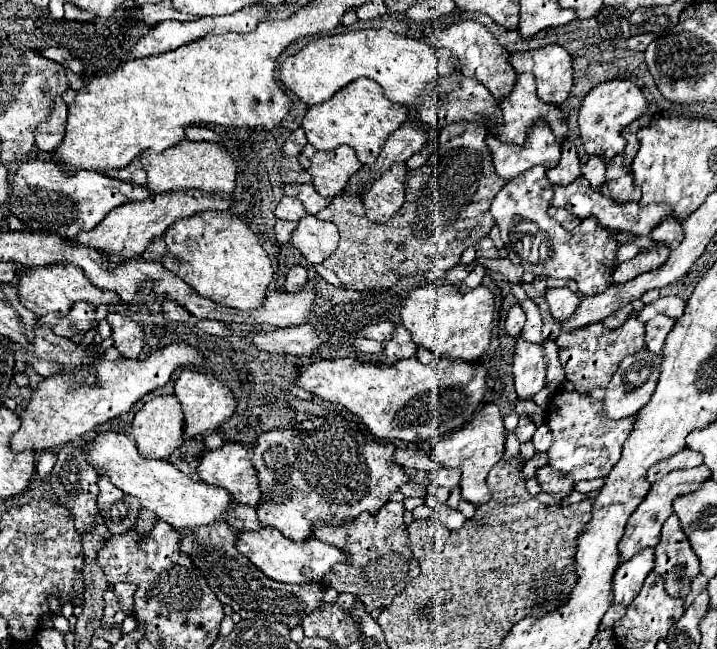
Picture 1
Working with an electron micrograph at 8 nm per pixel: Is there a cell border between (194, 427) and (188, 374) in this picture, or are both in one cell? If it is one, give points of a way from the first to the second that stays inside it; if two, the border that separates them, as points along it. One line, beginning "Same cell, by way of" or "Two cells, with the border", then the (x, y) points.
Same cell, by way of (184, 399)

